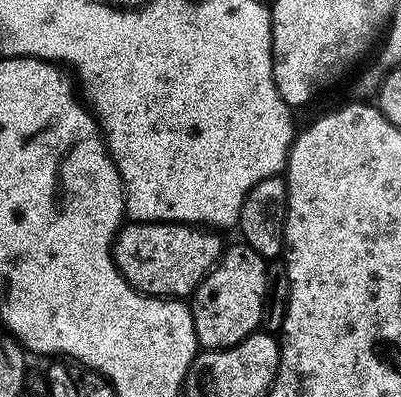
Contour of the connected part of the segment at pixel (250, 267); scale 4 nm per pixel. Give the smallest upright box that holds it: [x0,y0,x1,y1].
[191,240,267,350]

